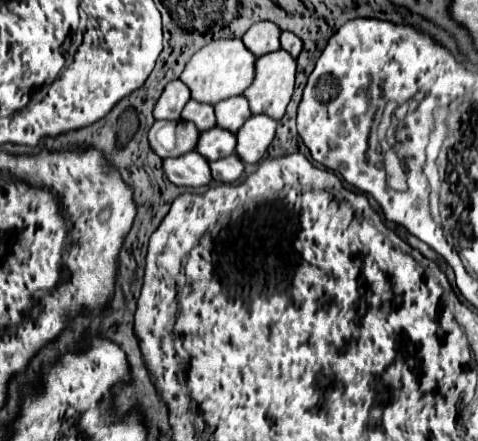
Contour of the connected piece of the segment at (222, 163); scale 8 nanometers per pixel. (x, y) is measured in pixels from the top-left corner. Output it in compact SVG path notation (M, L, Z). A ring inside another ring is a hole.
M227 156L225 160L217 160L209 164L213 168L213 180L215 182L235 182L241 178L245 164L237 156Z

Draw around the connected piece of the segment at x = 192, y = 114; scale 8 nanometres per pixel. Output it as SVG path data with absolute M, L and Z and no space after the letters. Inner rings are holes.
M189 100L181 112L181 120L189 120L199 130L207 130L215 126L215 112L211 104L197 104L197 100Z

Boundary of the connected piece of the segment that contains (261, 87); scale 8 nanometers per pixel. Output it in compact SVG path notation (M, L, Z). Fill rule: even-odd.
M277 50L277 52L271 52L271 54L257 58L255 60L255 80L243 92L243 96L249 102L251 114L265 114L273 120L279 120L285 114L285 108L291 100L293 84L295 84L295 60L287 52Z

